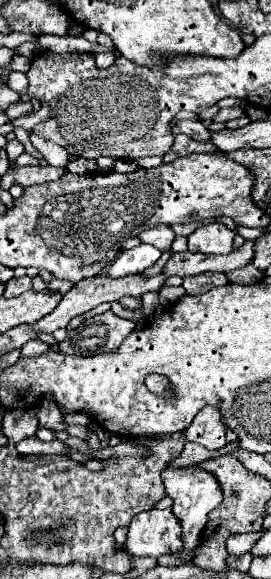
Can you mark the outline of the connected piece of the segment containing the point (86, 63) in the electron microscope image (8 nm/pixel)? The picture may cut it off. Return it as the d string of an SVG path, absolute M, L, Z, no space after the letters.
M40 51L32 67L28 69L28 89L20 93L20 101L38 99L56 99L64 87L72 87L72 83L84 83L84 79L96 79L96 61L92 53L52 53Z

